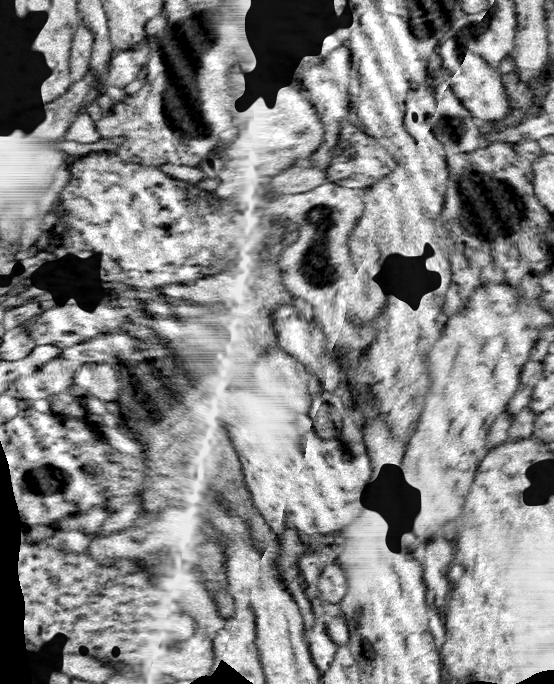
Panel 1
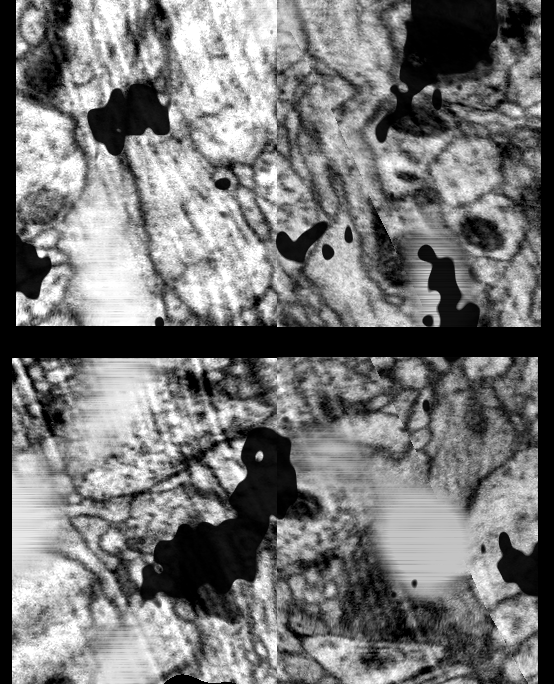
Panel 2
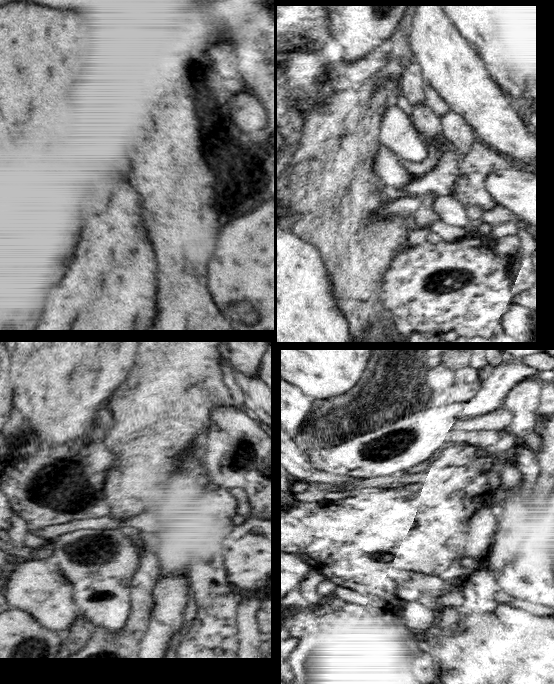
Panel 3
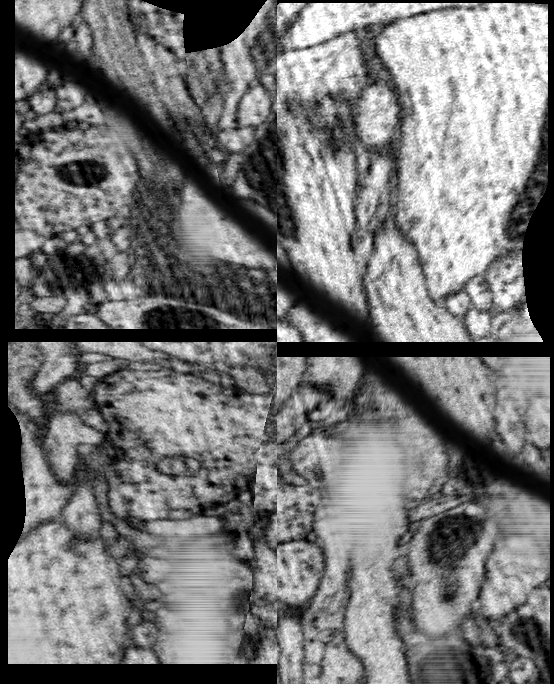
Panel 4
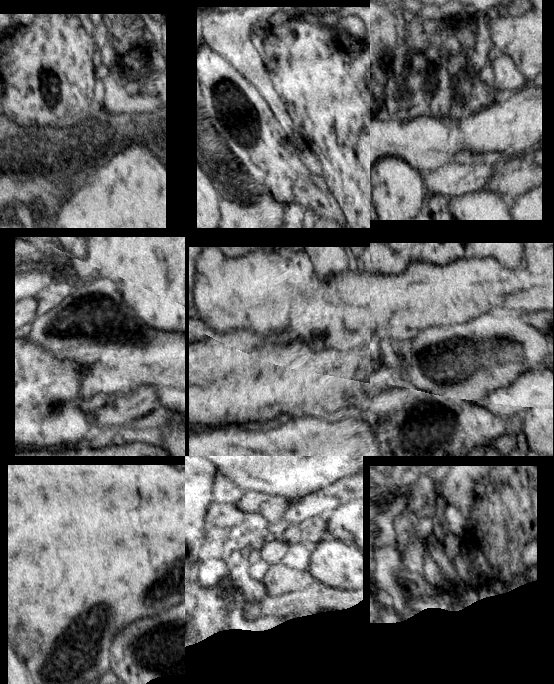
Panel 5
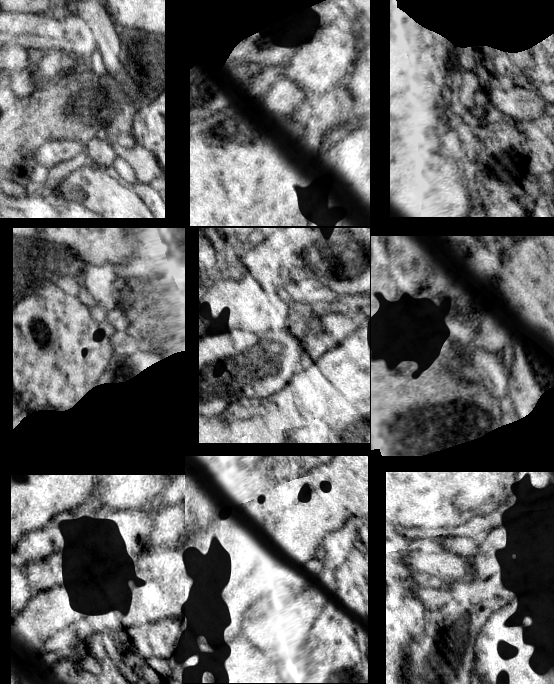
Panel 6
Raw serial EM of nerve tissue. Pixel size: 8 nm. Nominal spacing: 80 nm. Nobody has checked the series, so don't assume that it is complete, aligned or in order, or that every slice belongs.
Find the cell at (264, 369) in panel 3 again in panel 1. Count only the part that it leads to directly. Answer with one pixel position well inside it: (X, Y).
(277, 376)

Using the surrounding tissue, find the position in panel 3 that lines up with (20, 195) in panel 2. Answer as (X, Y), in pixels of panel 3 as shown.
(261, 303)

